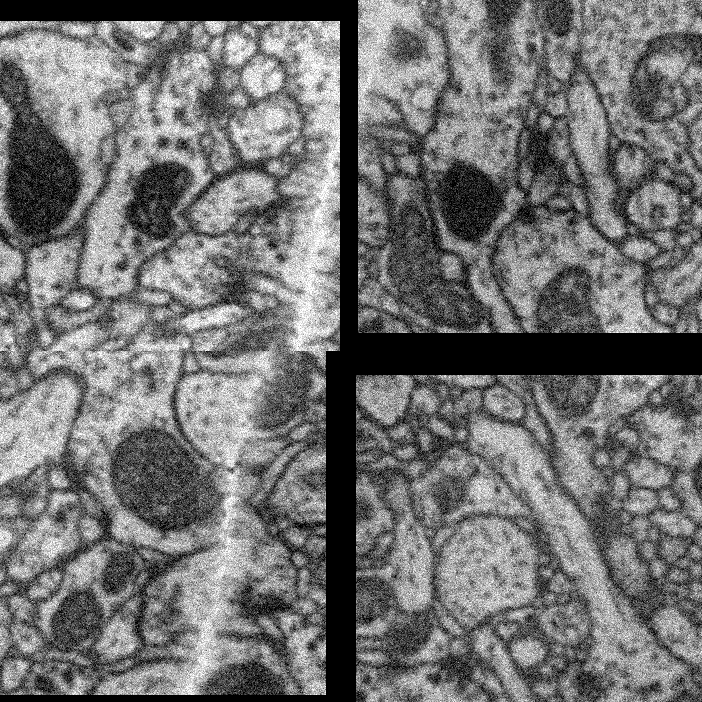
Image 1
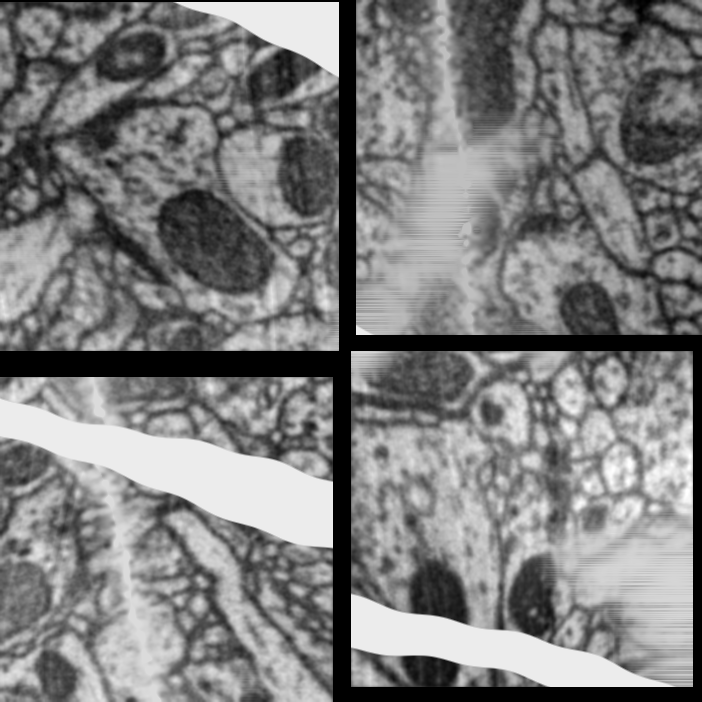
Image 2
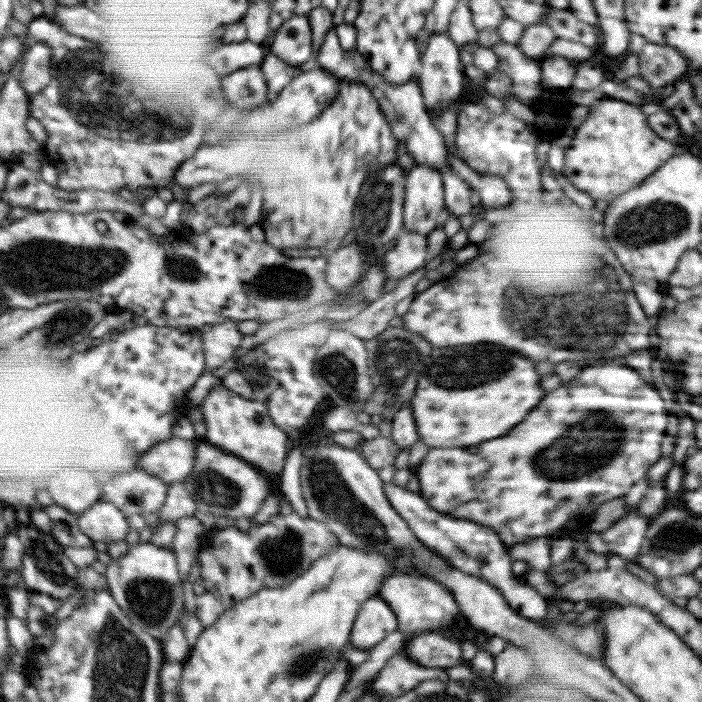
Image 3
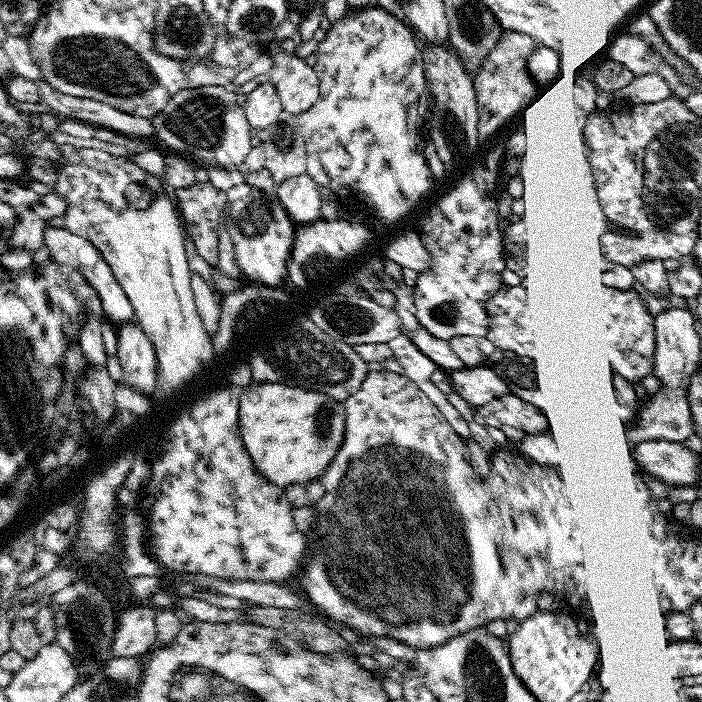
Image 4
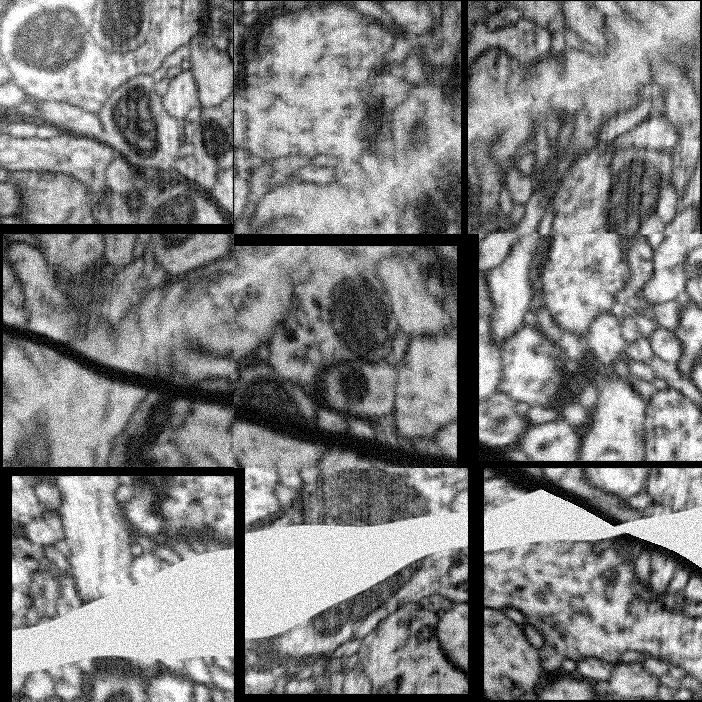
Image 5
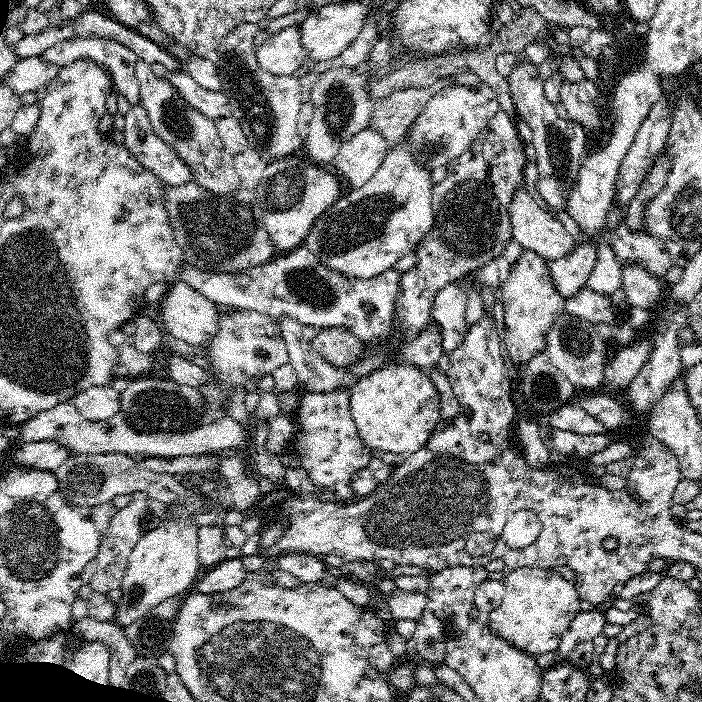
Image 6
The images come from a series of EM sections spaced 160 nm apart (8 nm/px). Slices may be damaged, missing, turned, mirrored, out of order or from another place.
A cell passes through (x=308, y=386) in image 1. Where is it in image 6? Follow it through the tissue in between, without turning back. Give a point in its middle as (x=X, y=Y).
(x=396, y=411)

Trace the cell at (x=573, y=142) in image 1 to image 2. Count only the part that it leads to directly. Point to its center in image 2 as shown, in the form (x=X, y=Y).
(x=607, y=199)

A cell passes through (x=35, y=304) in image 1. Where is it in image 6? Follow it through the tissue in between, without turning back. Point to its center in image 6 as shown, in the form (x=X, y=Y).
(x=189, y=316)

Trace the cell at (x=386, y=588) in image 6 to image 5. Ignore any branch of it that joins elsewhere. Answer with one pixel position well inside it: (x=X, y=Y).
(x=355, y=685)

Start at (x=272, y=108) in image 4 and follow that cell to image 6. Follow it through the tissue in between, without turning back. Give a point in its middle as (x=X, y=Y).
(x=280, y=54)

